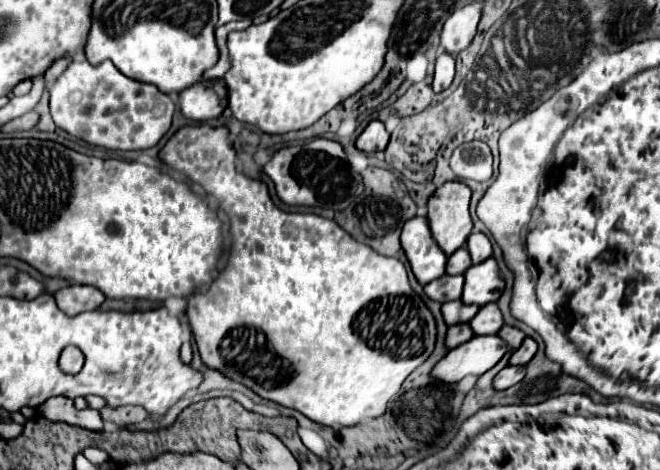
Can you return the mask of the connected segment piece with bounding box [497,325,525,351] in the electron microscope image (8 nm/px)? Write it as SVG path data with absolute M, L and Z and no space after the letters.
M503 325L497 335L499 335L499 337L507 343L507 347L513 349L513 351L515 351L515 349L523 343L523 339L525 339L523 331L519 331L519 329L515 329L515 327L509 327L509 325Z

